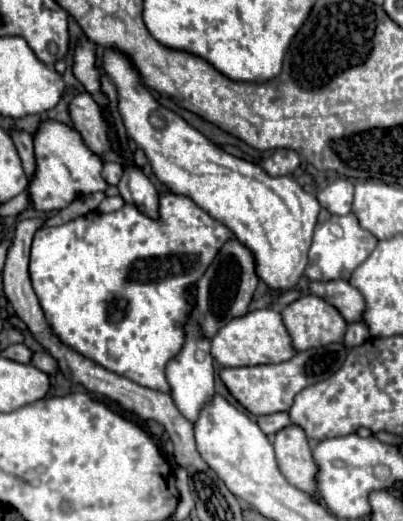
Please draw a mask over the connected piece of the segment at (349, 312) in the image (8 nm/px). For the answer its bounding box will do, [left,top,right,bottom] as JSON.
[309,280,365,322]

